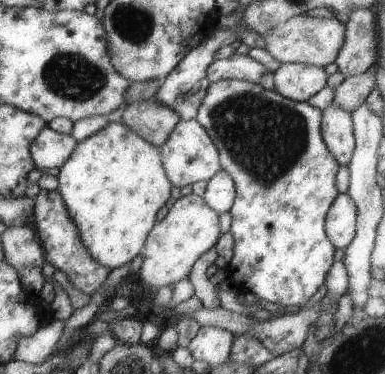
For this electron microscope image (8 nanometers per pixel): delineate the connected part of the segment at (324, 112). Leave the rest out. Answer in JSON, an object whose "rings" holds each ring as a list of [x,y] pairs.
{"rings":[[[328,104],[320,110],[320,133],[334,161],[339,167],[347,167],[355,146],[350,113]]]}

